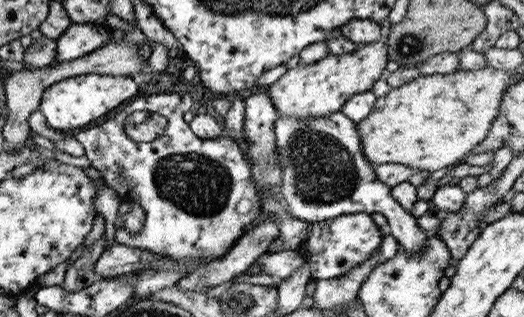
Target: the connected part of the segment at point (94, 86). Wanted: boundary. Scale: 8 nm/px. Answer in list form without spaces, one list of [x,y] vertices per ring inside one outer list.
[[[79,74],[57,80],[46,87],[38,110],[45,116],[46,126],[53,130],[65,132],[67,129],[82,128],[99,117],[105,117],[125,101],[129,102],[134,95],[137,96],[139,86],[128,75]]]

